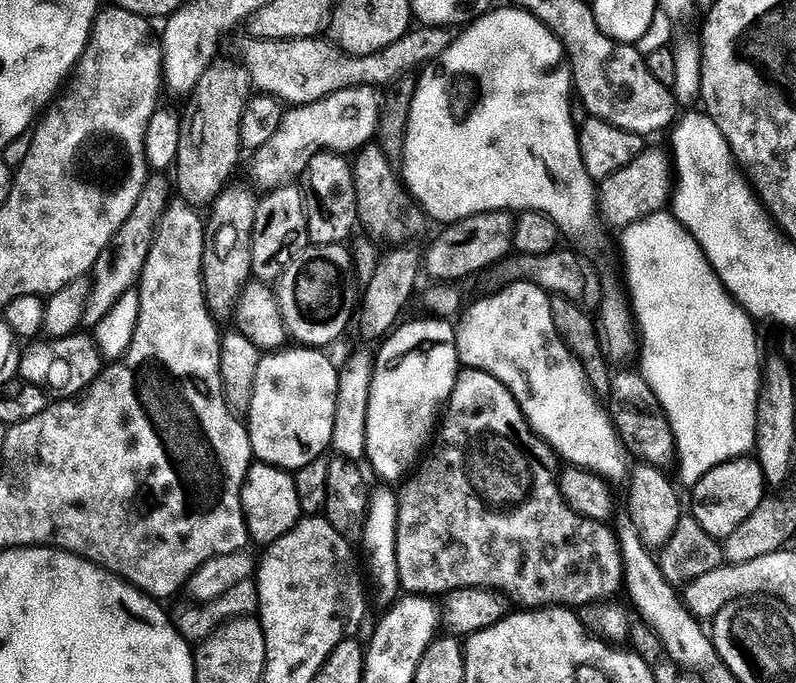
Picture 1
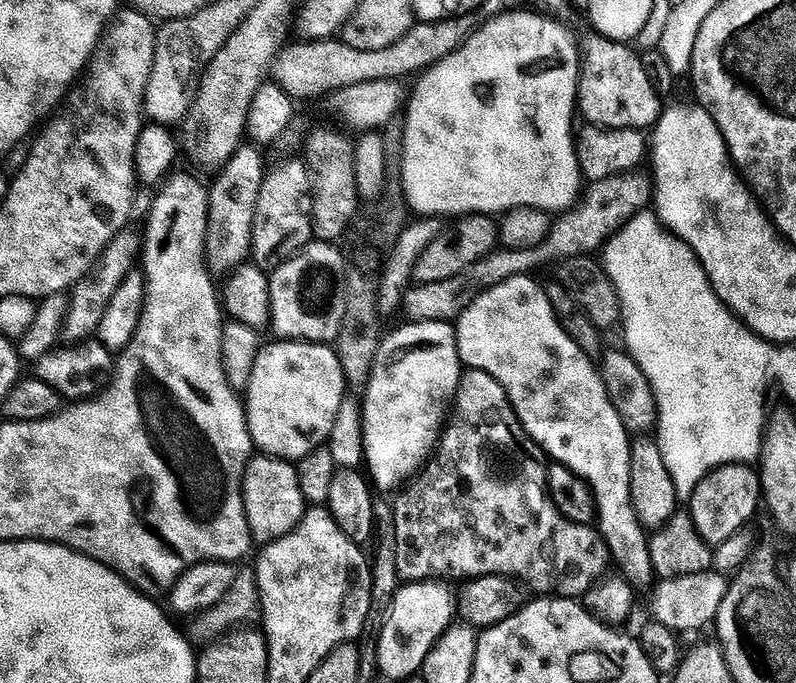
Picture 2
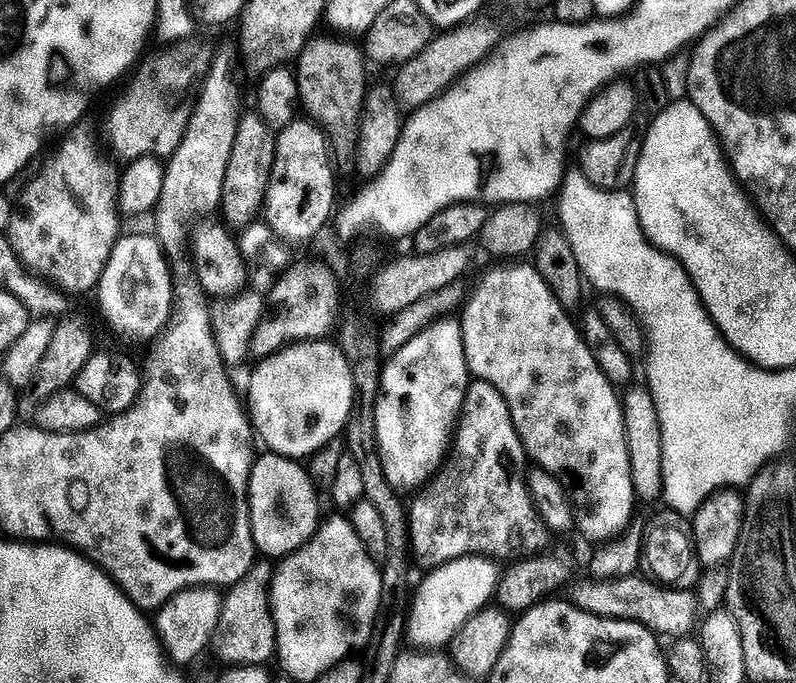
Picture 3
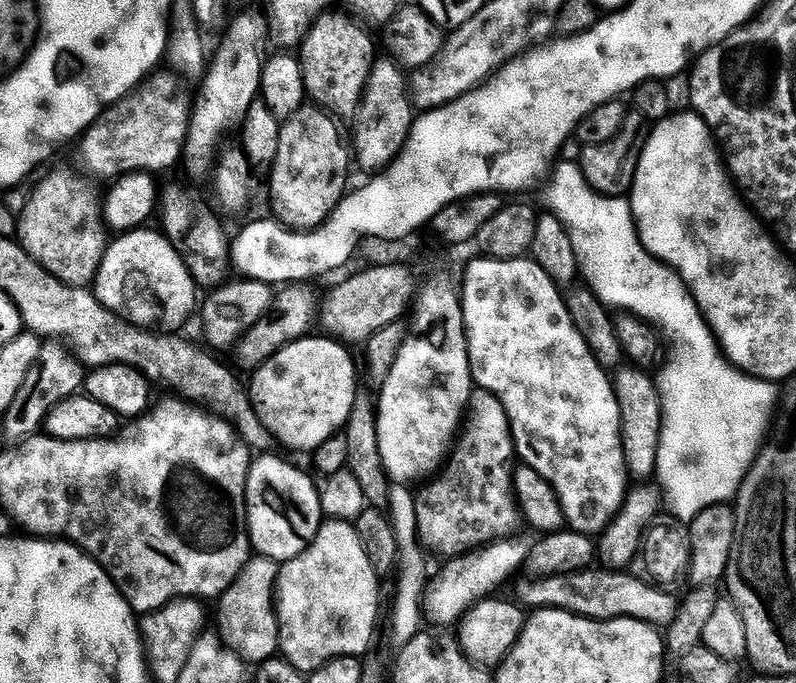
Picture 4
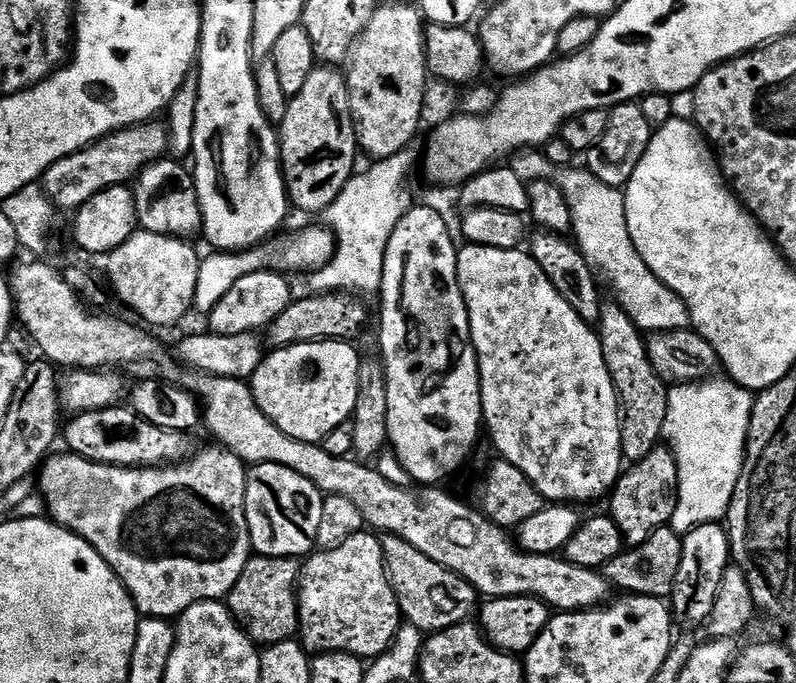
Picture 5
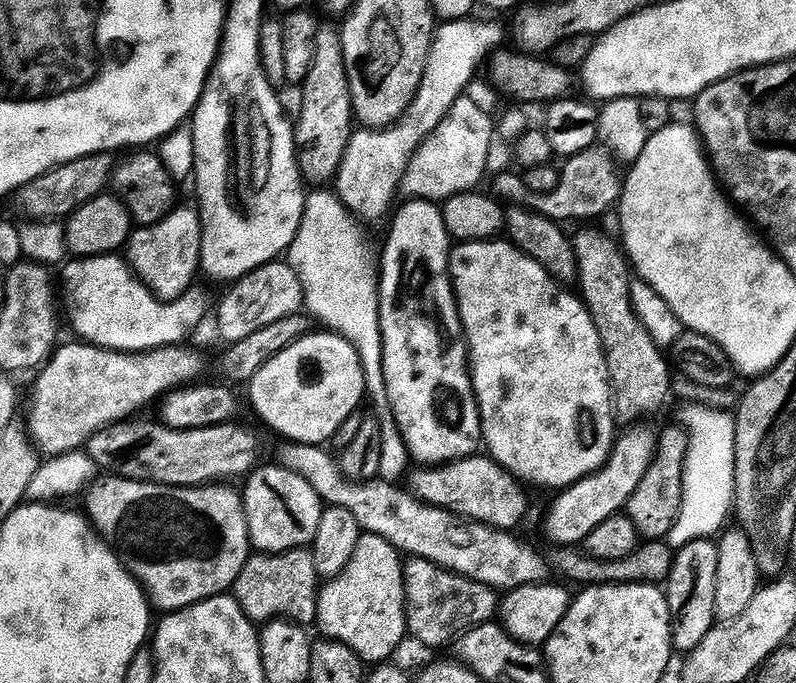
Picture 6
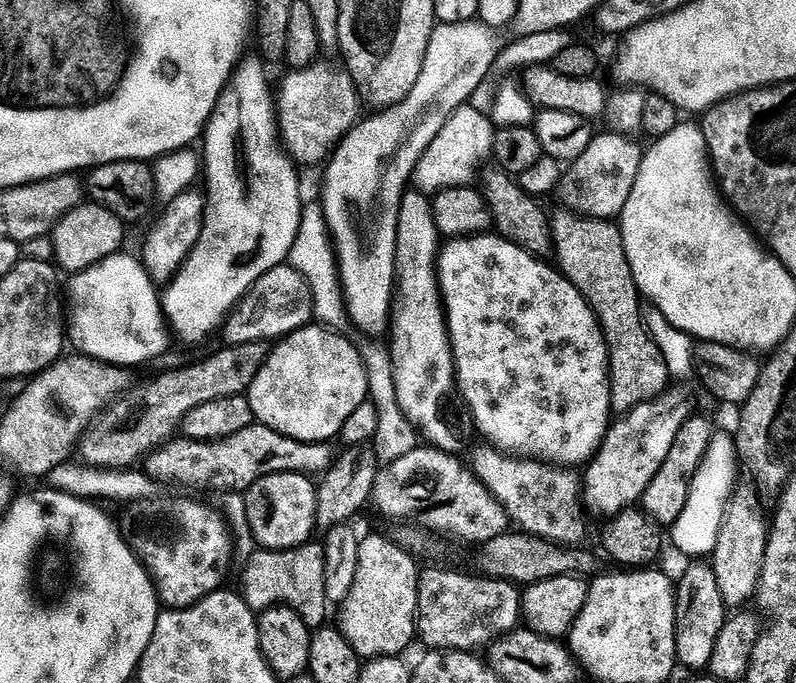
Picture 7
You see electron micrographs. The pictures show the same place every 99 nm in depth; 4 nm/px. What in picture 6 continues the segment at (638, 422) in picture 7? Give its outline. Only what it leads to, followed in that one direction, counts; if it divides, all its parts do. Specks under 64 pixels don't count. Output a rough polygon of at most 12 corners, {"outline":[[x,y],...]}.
{"outline":[[633,425],[599,471],[563,489],[549,545],[577,547],[619,515],[653,464],[657,431]]}

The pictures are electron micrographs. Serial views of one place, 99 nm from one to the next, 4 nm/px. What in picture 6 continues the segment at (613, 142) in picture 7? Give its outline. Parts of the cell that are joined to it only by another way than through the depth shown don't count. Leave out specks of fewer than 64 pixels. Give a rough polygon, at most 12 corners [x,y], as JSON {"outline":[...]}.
{"outline":[[593,146],[563,161],[553,192],[502,173],[495,199],[557,222],[619,205],[622,168]]}

